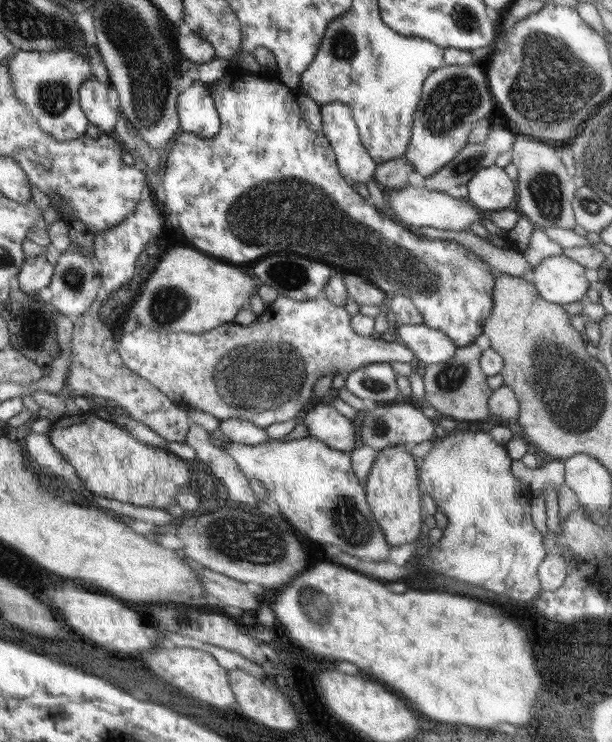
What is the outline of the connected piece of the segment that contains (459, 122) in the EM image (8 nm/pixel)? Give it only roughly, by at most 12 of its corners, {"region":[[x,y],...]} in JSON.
{"region":[[480,65],[427,76],[403,157],[447,166],[494,108]]}

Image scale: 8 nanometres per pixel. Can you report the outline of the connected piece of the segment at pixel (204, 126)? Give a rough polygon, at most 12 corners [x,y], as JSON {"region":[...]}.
{"region":[[206,83],[178,98],[182,131],[204,138],[222,121]]}

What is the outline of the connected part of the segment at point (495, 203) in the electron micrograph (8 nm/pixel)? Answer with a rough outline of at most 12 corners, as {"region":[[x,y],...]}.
{"region":[[497,165],[467,183],[468,200],[485,214],[510,208],[516,182]]}

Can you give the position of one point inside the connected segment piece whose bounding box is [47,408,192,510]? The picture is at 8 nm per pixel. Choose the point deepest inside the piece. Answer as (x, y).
(112, 463)

